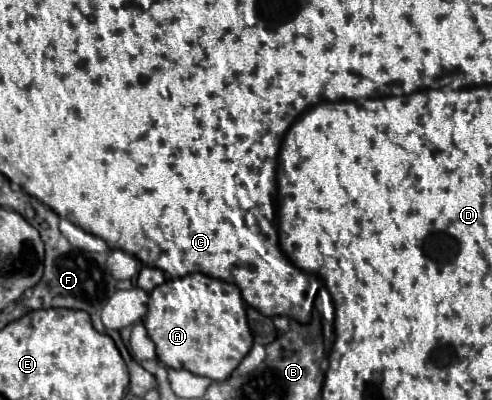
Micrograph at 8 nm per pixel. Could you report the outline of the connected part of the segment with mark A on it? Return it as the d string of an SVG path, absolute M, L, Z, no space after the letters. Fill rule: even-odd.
M200 272L166 280L162 286L156 286L150 292L144 326L162 364L174 370L188 370L210 380L230 378L252 348L244 300L236 284L228 284Z

